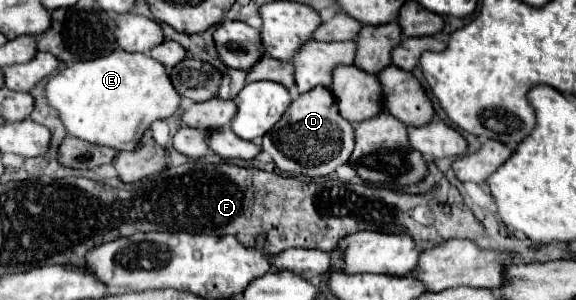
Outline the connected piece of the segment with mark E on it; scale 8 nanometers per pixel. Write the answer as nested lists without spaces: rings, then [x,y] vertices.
[[[123,49],[61,69],[47,81],[45,99],[47,105],[59,113],[71,137],[115,151],[133,151],[145,129],[149,129],[153,121],[173,115],[181,101],[167,69],[159,61],[147,53],[127,53]]]

